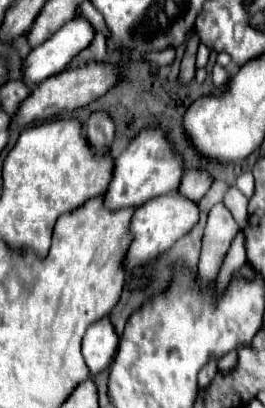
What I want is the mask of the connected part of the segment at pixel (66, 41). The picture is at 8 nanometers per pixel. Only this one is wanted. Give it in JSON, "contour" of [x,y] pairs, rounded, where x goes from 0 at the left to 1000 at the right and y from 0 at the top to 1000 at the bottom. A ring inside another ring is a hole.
{"contour":[[[279,42],[272,51],[249,51],[181,100],[113,125],[91,150],[98,199],[136,208],[242,174],[264,150],[340,110],[347,96],[355,71],[317,42]]]}

